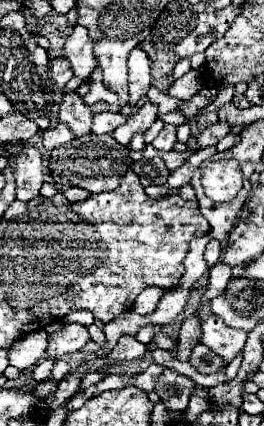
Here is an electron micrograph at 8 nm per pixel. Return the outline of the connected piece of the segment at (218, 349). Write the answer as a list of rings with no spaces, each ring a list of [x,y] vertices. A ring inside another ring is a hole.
[[[215,314],[201,320],[201,336],[199,342],[209,346],[215,354],[221,354],[225,362],[231,362],[239,350],[243,350],[243,344],[247,340],[247,334],[241,330],[235,330],[231,326],[225,326],[221,318]]]

